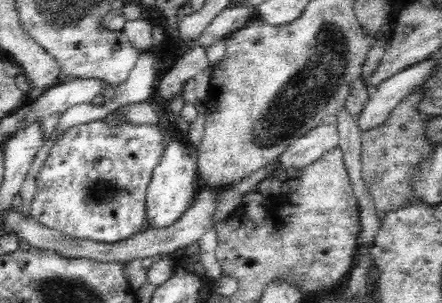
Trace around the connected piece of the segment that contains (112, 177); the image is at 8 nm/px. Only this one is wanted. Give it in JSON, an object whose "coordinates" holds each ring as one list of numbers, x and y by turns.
{"coordinates":[[93,120,87,122,87,124,79,124,79,126,73,126,65,132,59,134,57,142,51,146,48,158,43,164,43,170,38,173,36,178,36,191,31,202,30,218,46,226,50,229,55,229,65,233,71,238,80,238,83,240,94,240,95,242,121,242,138,232,144,230,145,226,145,213,146,213,146,192,148,189,149,181,152,177,153,170,160,164,161,158,163,158,164,150,167,149,168,142,171,138,165,140,165,134,159,127,158,122,155,124,129,124,128,122,104,122,104,120]]}

